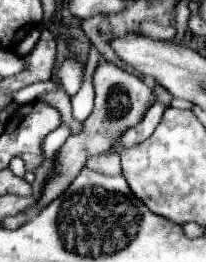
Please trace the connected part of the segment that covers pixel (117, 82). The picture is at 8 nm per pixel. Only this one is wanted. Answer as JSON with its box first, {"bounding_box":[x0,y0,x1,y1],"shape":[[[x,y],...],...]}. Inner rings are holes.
{"bounding_box":[22,62,152,218],"shape":[[[100,62],[100,66],[94,72],[94,90],[96,90],[96,100],[94,100],[94,110],[92,114],[82,122],[82,130],[76,136],[70,136],[64,146],[56,152],[54,160],[58,160],[58,172],[54,172],[54,176],[50,176],[50,180],[46,180],[46,188],[42,188],[42,196],[38,200],[38,204],[34,208],[26,208],[22,214],[26,218],[32,218],[36,212],[40,212],[46,204],[50,204],[52,200],[56,200],[74,180],[74,176],[78,176],[78,172],[86,166],[86,160],[90,156],[100,156],[104,152],[110,150],[110,144],[122,136],[128,128],[132,128],[134,124],[138,124],[144,114],[150,108],[150,100],[152,100],[152,90],[150,86],[138,78],[136,74],[128,74],[122,68],[110,64],[110,62]]]}

